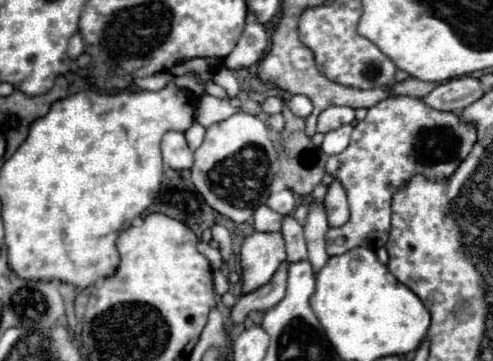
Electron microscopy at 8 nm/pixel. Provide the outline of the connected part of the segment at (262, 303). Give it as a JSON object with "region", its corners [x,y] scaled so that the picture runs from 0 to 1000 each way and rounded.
{"region":[[[576,723],[568,734],[568,745],[556,756],[556,767],[535,795],[519,801],[519,806],[511,806],[503,817],[491,817],[483,828],[483,839],[471,856],[471,900],[491,895],[511,856],[544,861],[560,839],[568,839],[572,823],[576,823],[572,806],[580,806],[580,767],[584,767],[584,729]]]}

